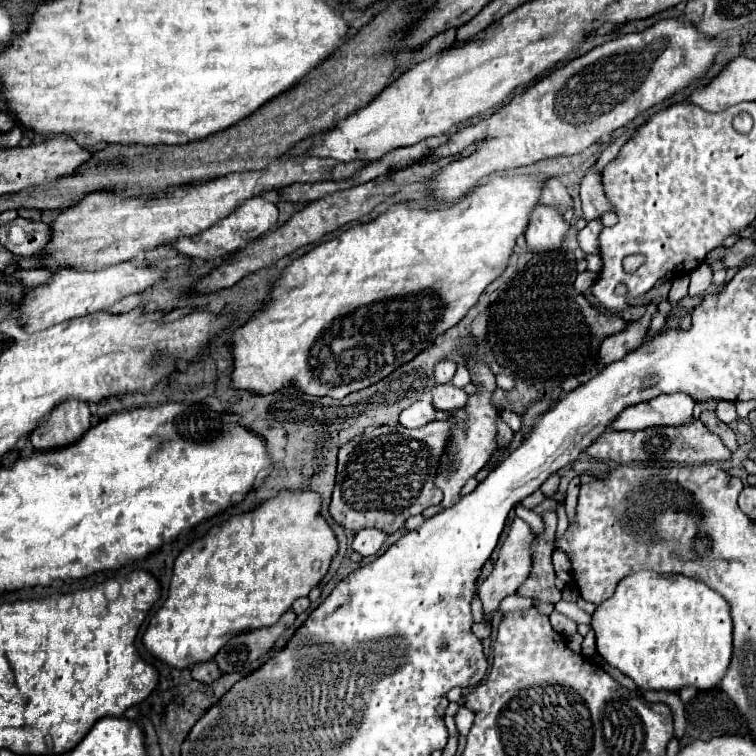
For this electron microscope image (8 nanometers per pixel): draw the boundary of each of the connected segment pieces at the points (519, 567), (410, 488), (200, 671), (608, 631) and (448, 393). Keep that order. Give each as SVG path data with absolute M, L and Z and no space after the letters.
M521 519L513 521L511 531L509 531L509 535L507 535L507 539L505 539L505 543L503 543L503 547L501 547L501 551L499 551L499 559L497 559L497 563L495 563L491 575L477 587L479 599L481 599L481 603L483 603L483 609L485 609L485 615L487 615L487 617L489 617L489 613L493 613L493 611L499 607L499 603L501 603L505 597L515 595L517 589L519 589L519 587L523 585L523 581L527 579L527 575L529 575L529 571L531 571L531 565L533 565L533 557L531 557L533 539L535 539L535 533L533 533L533 529L529 527L527 521L521 521Z
M433 421L421 429L387 425L345 443L339 449L337 483L329 505L335 523L349 531L375 527L389 535L401 529L407 517L437 505L441 501L435 485L437 461L455 425L453 421Z
M213 661L209 663L199 663L195 667L191 667L191 675L193 679L205 683L205 685L211 685L213 681L217 681L221 677L221 671L217 671L217 665Z
M655 571L627 575L613 597L595 609L591 627L601 657L631 677L643 691L681 691L683 687L697 687L699 691L713 689L725 677L733 657L733 617L729 603L705 583L685 575L661 575Z
M451 383L433 387L433 405L441 411L455 411L467 405L469 395L463 389L457 389Z

